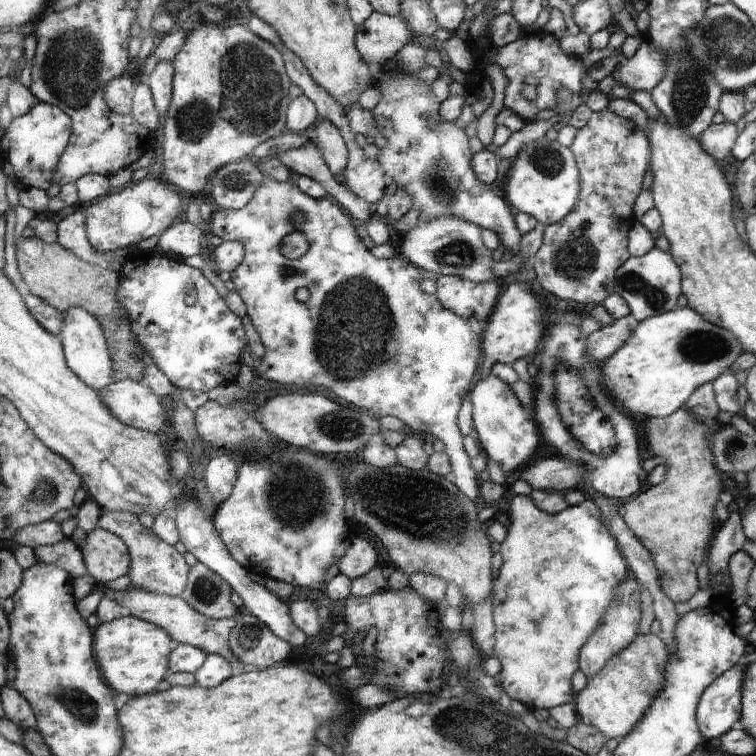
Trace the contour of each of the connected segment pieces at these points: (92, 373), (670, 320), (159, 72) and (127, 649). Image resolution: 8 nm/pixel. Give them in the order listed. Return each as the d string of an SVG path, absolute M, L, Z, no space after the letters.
M74 306L73 309L68 310L63 314L64 326L58 338L61 339L62 347L65 352L65 360L69 368L86 383L86 386L90 386L94 391L98 392L105 389L108 385L114 382L114 364L112 360L112 353L108 348L108 337L104 334L104 328L98 322L98 319L94 318L92 314L86 312L84 308L80 306Z
M677 307L675 311L658 314L641 321L634 328L628 342L603 361L604 384L618 398L618 402L626 406L626 410L630 410L630 414L642 414L642 416L648 416L648 419L666 418L685 407L688 398L696 388L717 381L722 372L742 353L740 342L734 334L730 334L730 331L708 322L690 307Z
M162 60L156 64L152 74L146 78L148 87L150 88L156 113L162 120L169 113L170 102L173 97L173 77L174 66L168 60Z
M124 612L118 619L99 625L94 638L102 675L114 690L135 697L157 692L158 684L166 678L168 672L168 656L172 648L168 631Z

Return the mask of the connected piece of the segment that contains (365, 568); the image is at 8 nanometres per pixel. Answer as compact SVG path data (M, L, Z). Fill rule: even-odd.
M354 538L337 565L340 573L352 580L370 572L372 568L377 567L378 562L380 561L376 551L369 542L362 538Z

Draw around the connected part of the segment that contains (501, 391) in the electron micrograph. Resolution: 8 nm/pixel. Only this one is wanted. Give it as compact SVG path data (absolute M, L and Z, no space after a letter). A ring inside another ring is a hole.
M494 374L480 377L474 391L470 394L472 401L472 419L474 430L478 434L478 442L484 454L497 462L506 476L510 479L510 472L520 470L530 456L534 454L540 434L534 420L522 408L518 398L512 394L512 388Z

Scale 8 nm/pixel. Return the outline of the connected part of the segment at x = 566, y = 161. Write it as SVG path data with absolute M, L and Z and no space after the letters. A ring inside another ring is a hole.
M542 136L534 142L528 142L511 161L507 172L506 197L516 212L534 216L544 227L560 223L573 213L580 194L580 174L569 147Z

